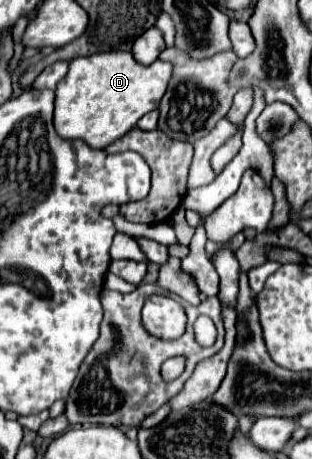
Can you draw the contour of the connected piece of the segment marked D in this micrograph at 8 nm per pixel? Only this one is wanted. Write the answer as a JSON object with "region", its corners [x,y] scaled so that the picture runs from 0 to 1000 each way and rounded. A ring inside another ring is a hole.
{"region":[[[349,111],[234,129],[215,168],[196,172],[176,194],[170,272],[183,294],[196,303],[260,303],[292,325],[330,325],[420,285],[465,246],[503,237],[548,150],[542,137],[510,129],[458,146],[413,111]]]}

